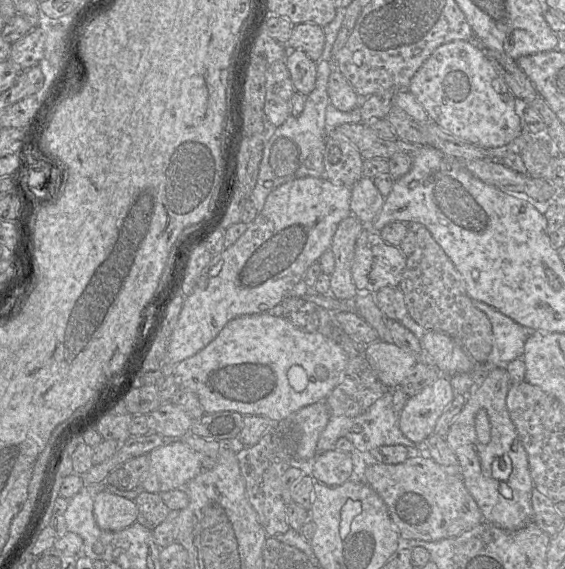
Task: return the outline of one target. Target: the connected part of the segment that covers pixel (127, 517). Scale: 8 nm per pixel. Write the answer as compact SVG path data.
M106 490L96 495L93 514L97 526L103 531L121 531L137 521L135 501Z

